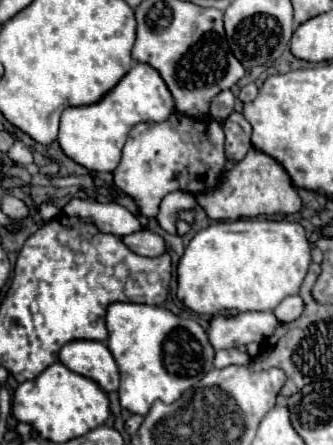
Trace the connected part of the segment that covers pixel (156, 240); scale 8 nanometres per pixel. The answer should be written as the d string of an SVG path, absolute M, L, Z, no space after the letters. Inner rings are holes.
M142 230L142 232L134 232L130 236L124 236L122 242L132 252L136 252L140 256L160 256L160 254L164 254L164 240L150 230Z

